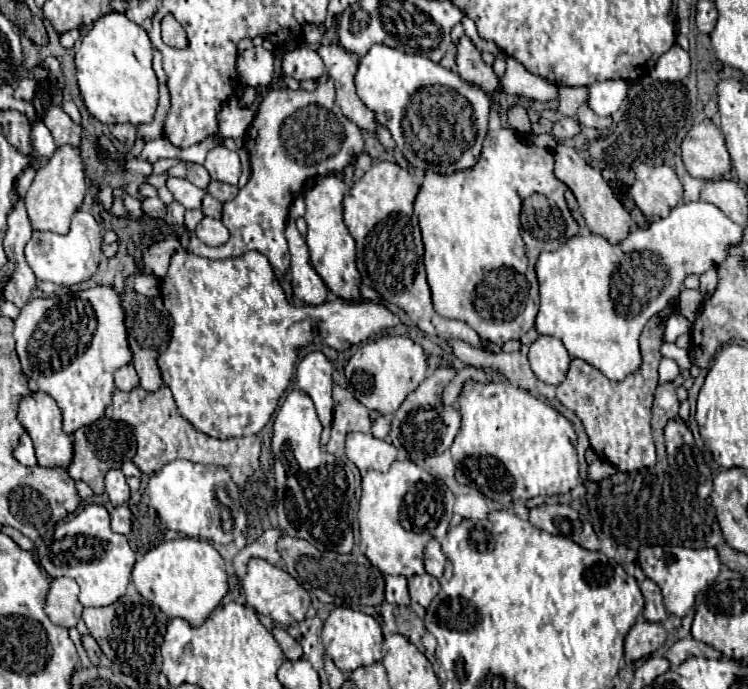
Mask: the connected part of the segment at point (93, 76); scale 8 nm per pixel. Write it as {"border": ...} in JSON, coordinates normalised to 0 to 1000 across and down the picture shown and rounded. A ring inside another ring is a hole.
{"border":[[[148,17],[114,49],[100,78],[103,119],[116,163],[138,180],[172,177],[189,183],[205,174],[210,154],[210,110],[202,99],[205,67],[191,41],[159,17]]]}

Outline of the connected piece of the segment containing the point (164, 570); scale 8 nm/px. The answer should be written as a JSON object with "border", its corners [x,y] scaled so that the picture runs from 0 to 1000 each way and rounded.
{"border":[[[234,781],[202,795],[178,824],[183,859],[215,882],[226,897],[245,897],[266,909],[303,862],[303,830],[295,804],[274,784]]]}

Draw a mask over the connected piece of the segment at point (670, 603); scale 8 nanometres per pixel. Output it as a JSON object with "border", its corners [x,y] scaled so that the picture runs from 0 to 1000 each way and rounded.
{"border":[[[862,792],[854,798],[852,813],[868,842],[873,842],[886,862],[892,888],[913,897],[929,877],[932,862],[961,836],[961,804],[956,795],[913,795],[913,792]]]}

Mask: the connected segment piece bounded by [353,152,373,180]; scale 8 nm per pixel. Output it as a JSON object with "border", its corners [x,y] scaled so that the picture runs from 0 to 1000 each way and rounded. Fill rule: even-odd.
{"border":[[[485,221],[485,224],[477,229],[477,235],[475,235],[475,255],[472,255],[472,261],[480,261],[480,258],[493,247],[496,238],[499,238],[499,229],[496,229],[491,221]]]}

